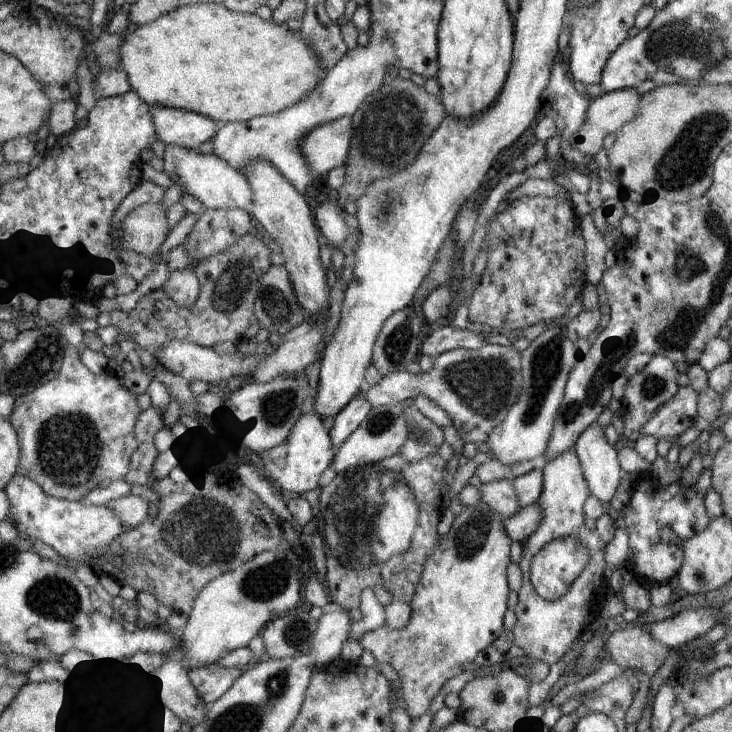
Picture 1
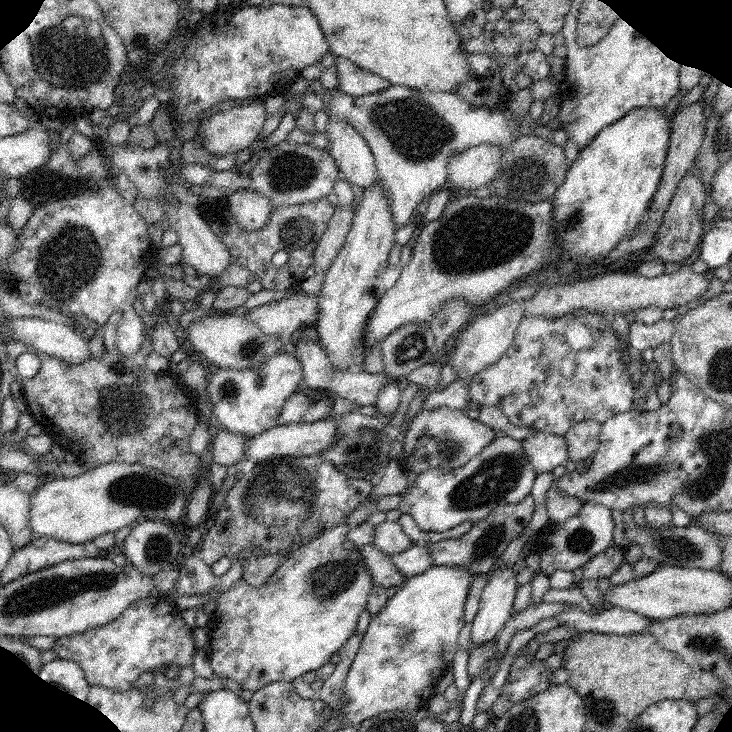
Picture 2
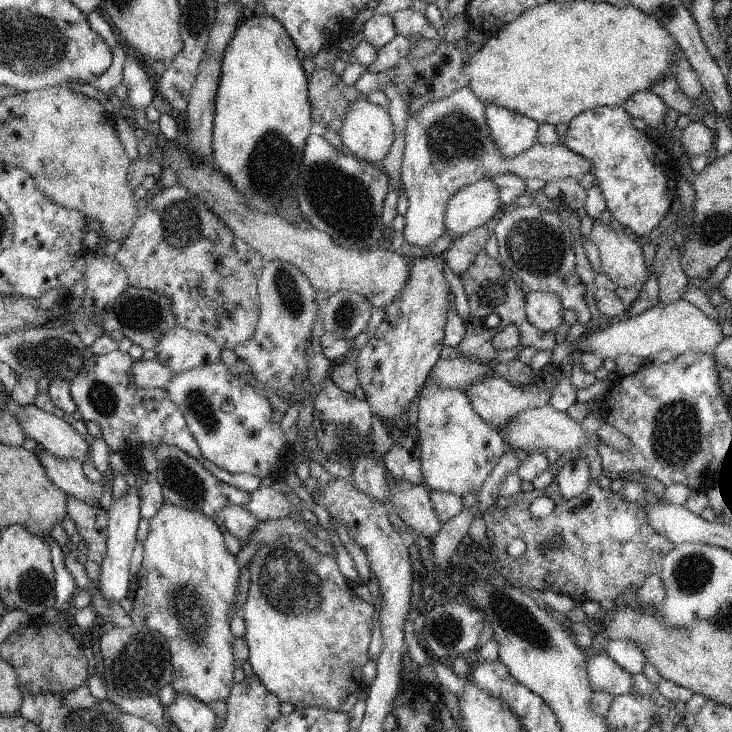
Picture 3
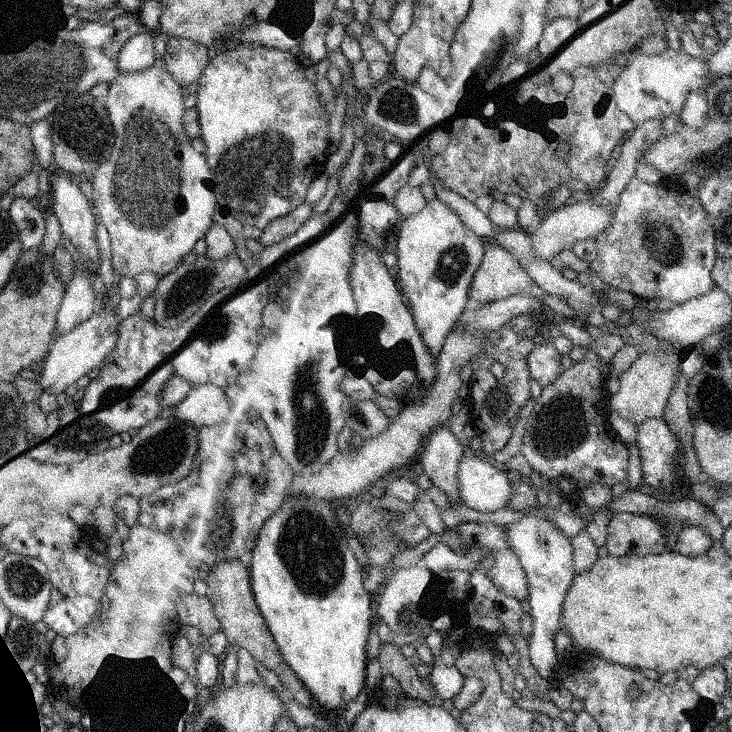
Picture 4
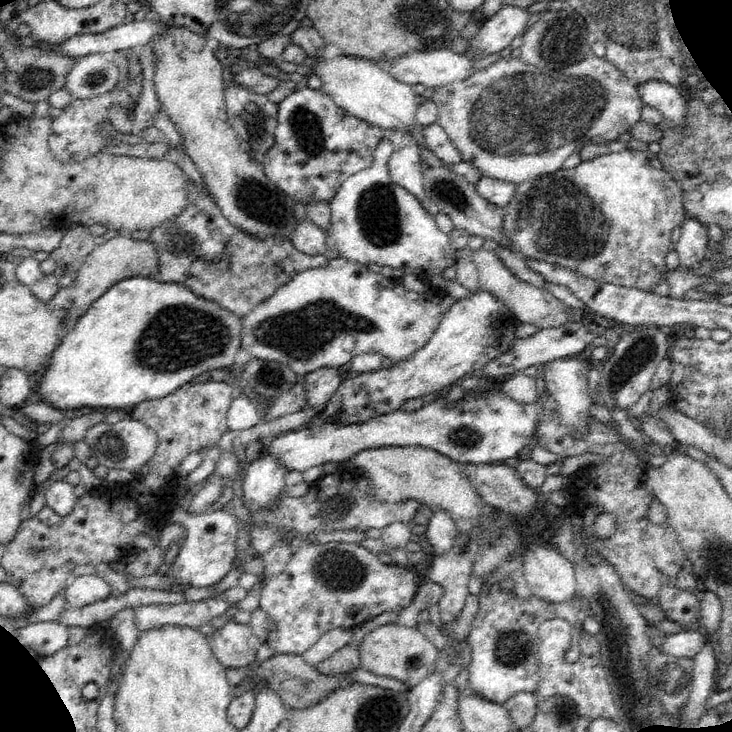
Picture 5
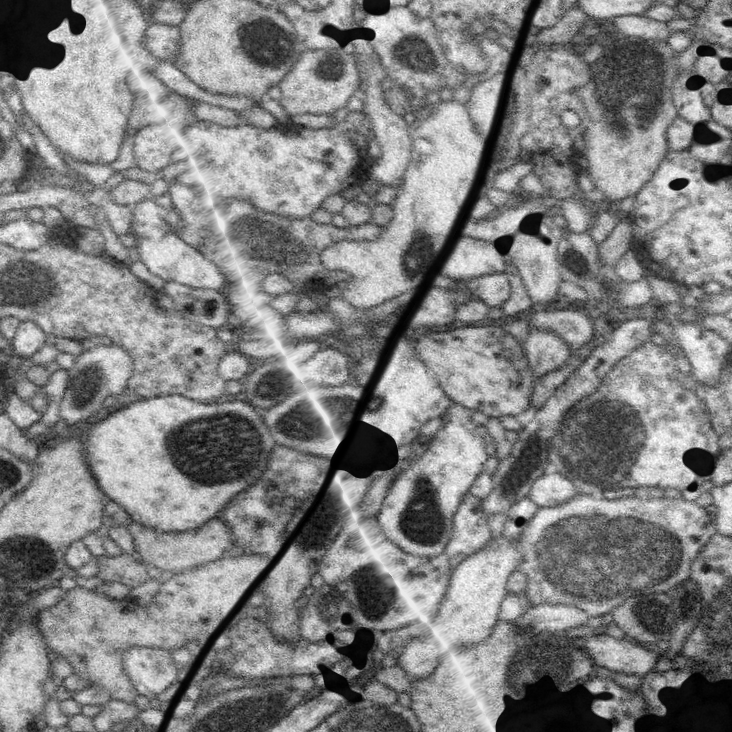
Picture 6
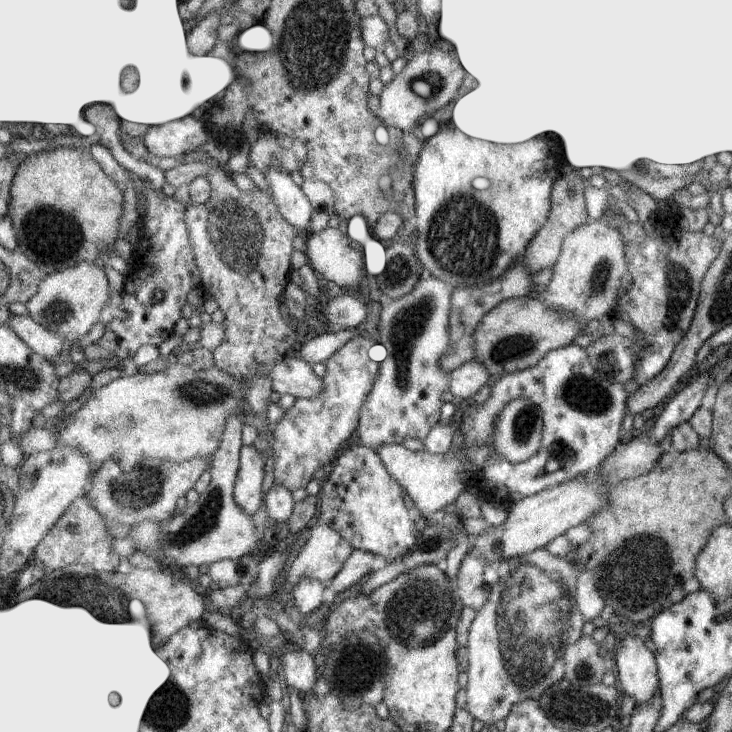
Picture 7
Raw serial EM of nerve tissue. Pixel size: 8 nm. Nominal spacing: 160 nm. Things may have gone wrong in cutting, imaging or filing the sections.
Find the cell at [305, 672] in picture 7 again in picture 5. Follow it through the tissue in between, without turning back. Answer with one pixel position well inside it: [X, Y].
[691, 247]

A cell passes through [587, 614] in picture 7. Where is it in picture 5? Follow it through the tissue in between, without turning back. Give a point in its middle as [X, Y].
[434, 68]

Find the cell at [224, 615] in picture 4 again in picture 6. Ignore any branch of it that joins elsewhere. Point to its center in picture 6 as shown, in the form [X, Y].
[181, 552]

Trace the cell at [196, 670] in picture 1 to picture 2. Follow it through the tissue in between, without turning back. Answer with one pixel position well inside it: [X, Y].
[42, 553]

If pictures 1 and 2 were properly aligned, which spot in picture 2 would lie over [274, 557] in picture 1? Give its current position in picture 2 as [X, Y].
[185, 476]

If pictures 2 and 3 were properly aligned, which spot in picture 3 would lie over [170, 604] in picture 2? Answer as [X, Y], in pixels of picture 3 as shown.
[399, 673]

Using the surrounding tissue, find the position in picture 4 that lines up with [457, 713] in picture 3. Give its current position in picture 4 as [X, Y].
[384, 22]

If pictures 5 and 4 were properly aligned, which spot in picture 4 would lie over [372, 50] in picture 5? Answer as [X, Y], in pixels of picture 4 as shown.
[59, 318]

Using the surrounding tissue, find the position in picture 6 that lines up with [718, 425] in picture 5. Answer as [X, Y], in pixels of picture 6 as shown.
[673, 200]

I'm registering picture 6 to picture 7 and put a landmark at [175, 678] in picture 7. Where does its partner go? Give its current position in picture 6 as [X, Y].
[684, 200]

